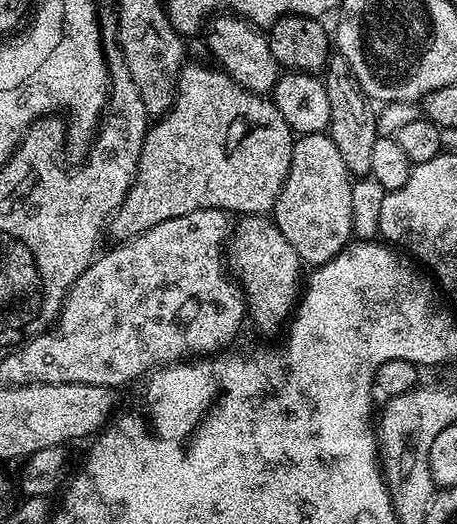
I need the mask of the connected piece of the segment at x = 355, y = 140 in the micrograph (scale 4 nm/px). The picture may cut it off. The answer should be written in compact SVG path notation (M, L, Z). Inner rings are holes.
M331 55L324 69L324 83L328 90L328 106L330 107L328 134L332 142L336 142L336 150L340 150L340 155L344 158L344 166L348 166L351 177L369 177L372 166L372 149L376 138L380 135L380 128L374 121L374 112L370 109L371 101L358 85L358 80L352 74L343 56Z

